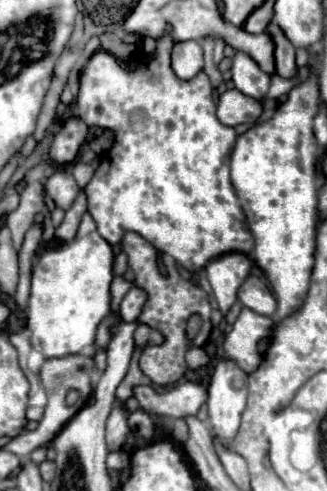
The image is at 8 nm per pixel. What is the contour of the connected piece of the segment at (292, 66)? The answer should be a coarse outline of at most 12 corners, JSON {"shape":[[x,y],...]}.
{"shape":[[270,23],[268,33],[276,43],[276,73],[286,79],[296,77],[296,49]]}

